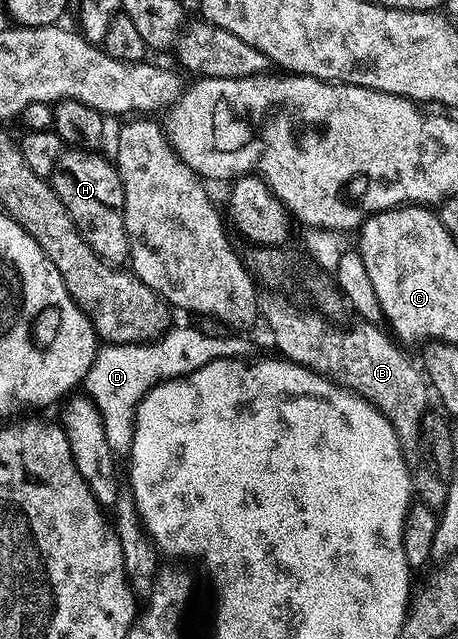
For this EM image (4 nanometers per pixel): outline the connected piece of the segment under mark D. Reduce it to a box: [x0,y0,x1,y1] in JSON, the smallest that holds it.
[84,327,257,456]

